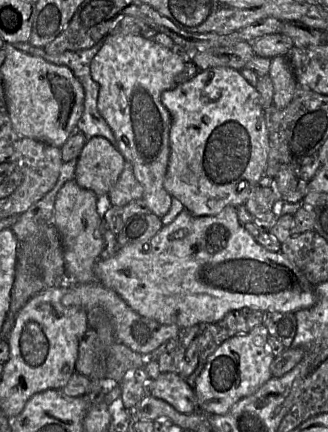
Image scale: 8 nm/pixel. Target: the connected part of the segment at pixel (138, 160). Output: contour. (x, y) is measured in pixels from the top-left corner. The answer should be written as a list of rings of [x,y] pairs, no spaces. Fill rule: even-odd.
[[[109,34],[103,39],[102,47],[95,55],[90,64],[91,77],[99,85],[99,95],[97,99],[98,112],[110,127],[116,139],[118,151],[124,157],[125,161],[129,162],[132,165],[134,175],[144,189],[142,199],[146,202],[147,207],[151,211],[151,213],[154,213],[160,219],[164,218],[168,214],[170,208],[172,207],[173,202],[172,196],[167,192],[167,190],[164,187],[164,178],[167,171],[170,154],[169,148],[170,115],[166,110],[166,108],[161,103],[160,95],[163,91],[173,89],[176,86],[176,76],[184,70],[186,61],[189,60],[186,60],[184,58],[184,55],[181,54],[180,52],[176,50],[169,50],[159,45],[152,39],[146,39],[143,36],[133,34]]]

